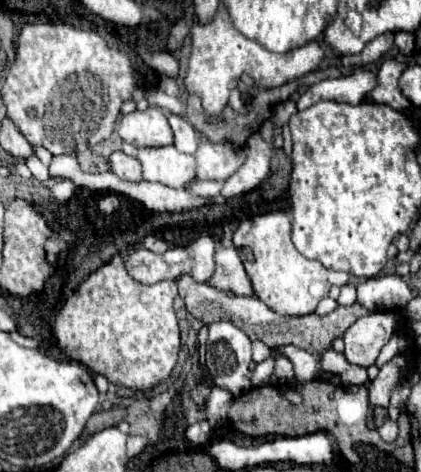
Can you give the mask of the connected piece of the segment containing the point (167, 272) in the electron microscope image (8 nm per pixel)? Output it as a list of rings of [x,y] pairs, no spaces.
[[[200,236],[186,248],[172,248],[172,250],[166,250],[164,254],[154,254],[146,250],[144,246],[138,246],[136,250],[128,252],[124,266],[128,274],[142,284],[154,284],[160,280],[176,280],[182,272],[192,274],[198,282],[210,282],[214,274],[214,250],[216,250],[216,242],[210,236]]]

